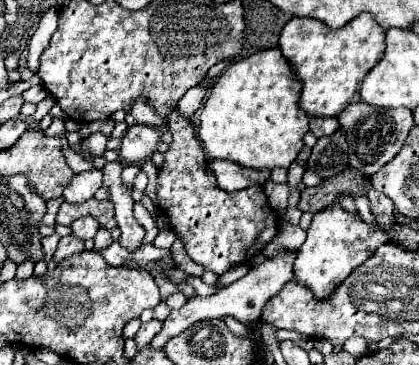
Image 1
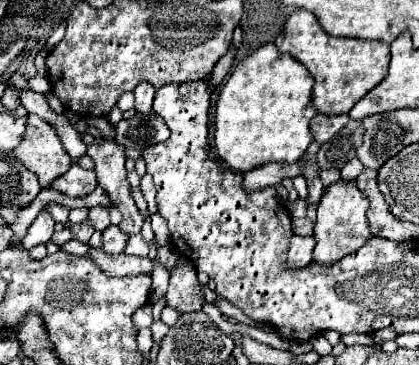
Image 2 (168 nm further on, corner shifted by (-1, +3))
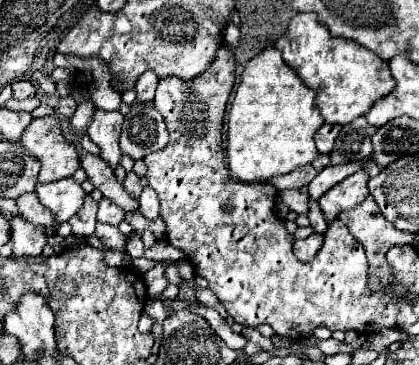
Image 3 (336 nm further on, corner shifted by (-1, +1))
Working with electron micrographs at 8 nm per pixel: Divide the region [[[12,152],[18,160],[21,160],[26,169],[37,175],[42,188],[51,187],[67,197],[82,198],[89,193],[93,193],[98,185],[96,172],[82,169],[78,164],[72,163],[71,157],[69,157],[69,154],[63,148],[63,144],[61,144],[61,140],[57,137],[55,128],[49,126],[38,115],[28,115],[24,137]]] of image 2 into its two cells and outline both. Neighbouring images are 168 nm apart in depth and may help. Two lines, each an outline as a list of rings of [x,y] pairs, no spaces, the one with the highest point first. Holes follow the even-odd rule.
[[[35,114],[28,115],[24,137],[12,152],[26,169],[37,175],[42,188],[49,188],[72,165],[55,128]]]
[[[73,162],[70,169],[64,175],[57,177],[50,187],[67,197],[82,198],[93,193],[97,185],[98,181],[94,170],[82,169]]]

